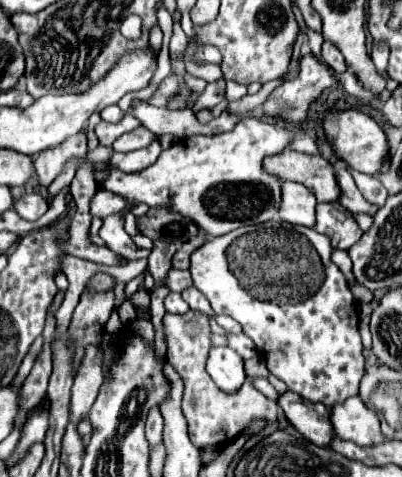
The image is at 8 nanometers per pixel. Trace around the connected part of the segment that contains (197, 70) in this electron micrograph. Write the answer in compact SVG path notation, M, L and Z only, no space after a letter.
M192 62L185 63L186 71L195 77L205 79L208 83L223 78L223 73L218 65L208 64L205 67L199 67Z

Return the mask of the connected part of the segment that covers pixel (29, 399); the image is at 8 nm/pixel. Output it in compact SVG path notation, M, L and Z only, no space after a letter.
M50 307L47 310L46 322L42 332L44 344L38 354L30 374L25 379L18 397L19 414L15 421L18 427L30 409L46 394L49 378L52 373L51 340L56 328L56 319Z

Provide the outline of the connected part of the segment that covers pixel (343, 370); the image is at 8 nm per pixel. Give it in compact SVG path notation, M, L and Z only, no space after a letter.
M283 220L237 228L229 234L207 238L205 244L191 254L189 272L193 276L193 286L205 294L215 314L227 314L243 326L243 332L255 342L269 372L283 380L291 392L329 408L359 394L365 358L357 330L357 302L345 276L331 262L331 244L327 236L313 228L287 224Z

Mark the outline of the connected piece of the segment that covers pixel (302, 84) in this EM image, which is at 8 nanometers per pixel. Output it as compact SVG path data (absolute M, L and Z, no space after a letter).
M305 54L301 58L299 76L277 86L263 102L263 112L291 124L301 124L307 120L307 108L335 82L337 80L327 66L323 66L313 54Z

